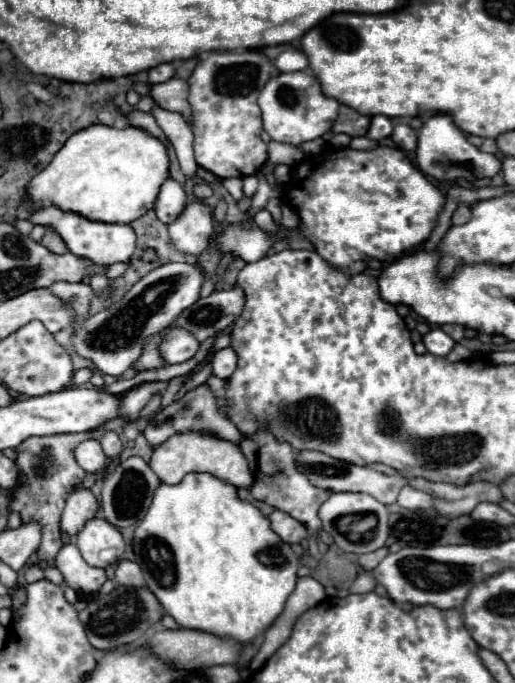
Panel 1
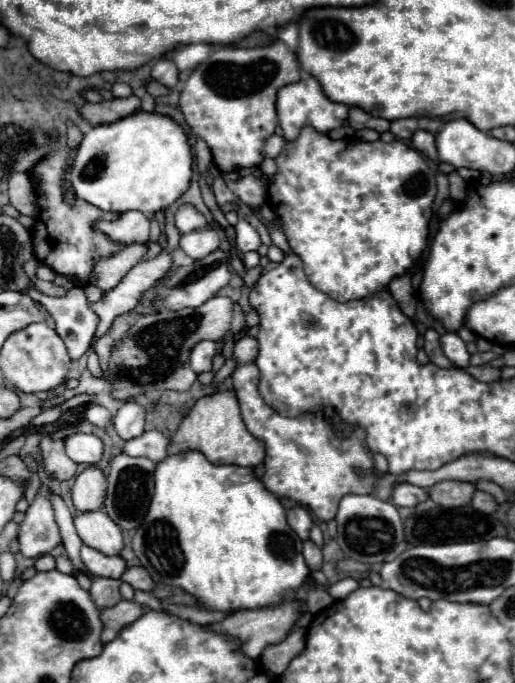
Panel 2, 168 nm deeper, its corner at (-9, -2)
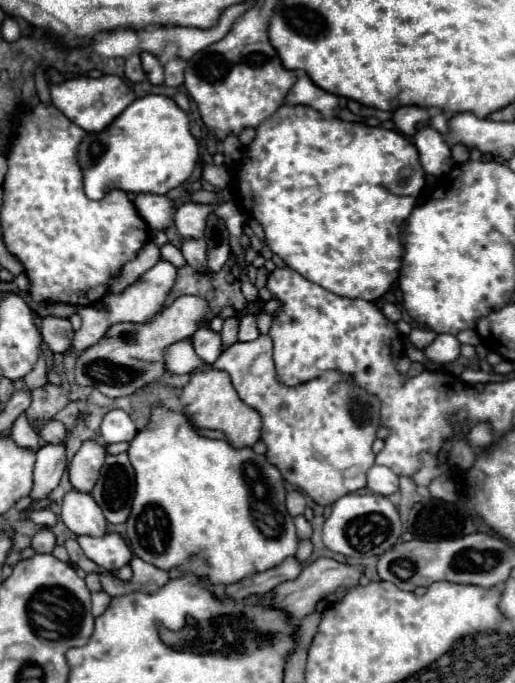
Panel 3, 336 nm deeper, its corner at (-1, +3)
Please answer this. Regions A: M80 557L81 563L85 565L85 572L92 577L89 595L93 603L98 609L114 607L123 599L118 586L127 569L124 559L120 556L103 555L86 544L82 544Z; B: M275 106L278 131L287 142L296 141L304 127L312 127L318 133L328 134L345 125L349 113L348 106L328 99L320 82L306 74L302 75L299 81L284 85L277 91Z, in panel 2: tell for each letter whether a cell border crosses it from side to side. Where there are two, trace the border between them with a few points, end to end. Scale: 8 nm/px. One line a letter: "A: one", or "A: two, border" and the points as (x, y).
A: two, border (92, 577), (106, 578), (120, 580)
B: one

